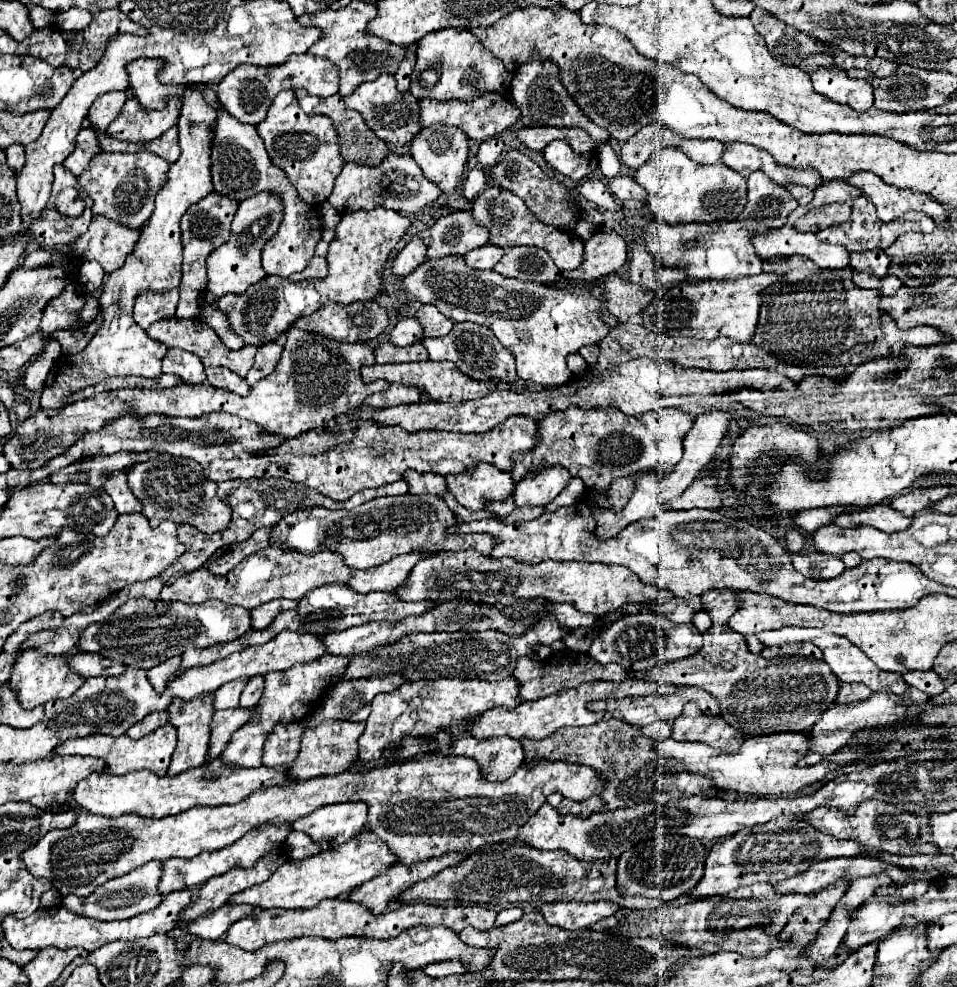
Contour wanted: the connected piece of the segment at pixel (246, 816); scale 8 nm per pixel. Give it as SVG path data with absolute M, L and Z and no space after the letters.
M426 755L422 759L412 759L406 763L394 763L380 769L372 769L366 773L356 771L344 771L332 777L314 777L312 781L296 781L294 787L268 787L268 789L256 789L250 793L244 801L236 805L220 805L220 807L192 807L176 817L164 817L164 819L150 819L140 817L136 813L126 813L116 819L104 817L104 815L92 815L92 813L80 813L76 817L76 823L68 829L54 829L48 831L34 847L24 851L20 859L24 861L26 869L34 877L50 879L52 889L56 889L60 895L76 895L76 897L88 897L92 891L114 879L120 877L136 867L142 867L148 861L166 861L172 857L192 859L200 855L202 851L216 851L232 845L240 837L244 837L248 831L262 827L262 825L292 825L296 819L310 815L322 805L334 805L334 803L348 803L348 801L364 801L368 805L368 821L364 825L366 831L376 833L388 849L392 849L392 855L396 859L410 867L412 863L420 863L432 857L442 857L446 853L466 853L476 851L486 843L494 841L510 841L516 839L516 831L544 805L546 797L554 791L562 793L566 799L572 801L584 801L592 797L594 793L600 793L604 783L594 773L594 769L586 765L574 765L574 763L550 763L540 761L540 765L528 769L520 767L508 781L492 783L484 781L480 777L480 767L470 757L460 755Z

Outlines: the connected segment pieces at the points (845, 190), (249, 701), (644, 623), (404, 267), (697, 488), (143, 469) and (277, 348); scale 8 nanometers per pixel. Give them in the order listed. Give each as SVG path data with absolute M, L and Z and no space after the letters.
M830 181L828 185L814 189L814 199L812 199L810 207L822 207L828 203L846 203L860 195L862 195L860 189L856 189L854 185L850 185L846 181Z
M252 677L248 681L248 685L244 687L244 691L242 691L242 697L240 697L238 707L242 707L242 709L256 707L256 703L262 697L262 689L264 689L264 677Z
M638 613L624 615L620 621L612 623L606 631L602 631L588 651L592 659L598 663L618 663L624 669L644 671L652 669L658 663L678 661L694 655L702 647L702 633L692 623L672 623L658 613Z
M414 237L394 259L392 273L396 277L406 277L410 275L418 265L426 261L426 245L422 243L420 237Z
M704 475L698 477L679 498L671 500L671 510L720 509L722 495L718 491L718 477Z
M166 457L164 461L150 459L146 463L138 463L128 469L128 485L132 493L142 501L142 515L152 527L158 527L162 521L170 519L178 525L188 523L198 531L212 535L224 531L230 523L232 509L228 509L228 505L222 499L218 499L218 485L214 481L208 481L204 477L204 469L192 459Z
M270 341L270 343L264 343L264 345L258 347L256 363L254 363L254 367L248 371L248 375L246 375L248 385L258 383L262 377L266 377L268 373L272 373L272 369L274 369L274 367L278 365L278 361L280 361L282 349L284 349L284 345L280 345L278 341Z

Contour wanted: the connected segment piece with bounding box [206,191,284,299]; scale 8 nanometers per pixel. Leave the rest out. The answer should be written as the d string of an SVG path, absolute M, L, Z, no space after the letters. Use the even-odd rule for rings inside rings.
M270 191L256 193L254 197L248 197L240 203L236 217L232 221L232 237L228 243L224 243L220 249L208 257L208 291L214 293L218 299L224 293L244 293L248 285L260 281L266 277L266 271L262 269L262 247L270 237L276 235L280 223L284 217L284 205L278 195L272 195ZM262 219L268 219L268 225L262 225Z

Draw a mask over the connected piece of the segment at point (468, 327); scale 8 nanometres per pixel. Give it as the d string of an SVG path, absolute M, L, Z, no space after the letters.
M456 323L452 333L444 335L444 337L424 339L422 343L424 343L432 361L454 361L456 367L474 381L514 383L514 381L520 379L518 373L516 373L514 361L512 361L512 353L508 353L508 349L504 349L500 345L500 341L496 341L496 335L484 325Z

